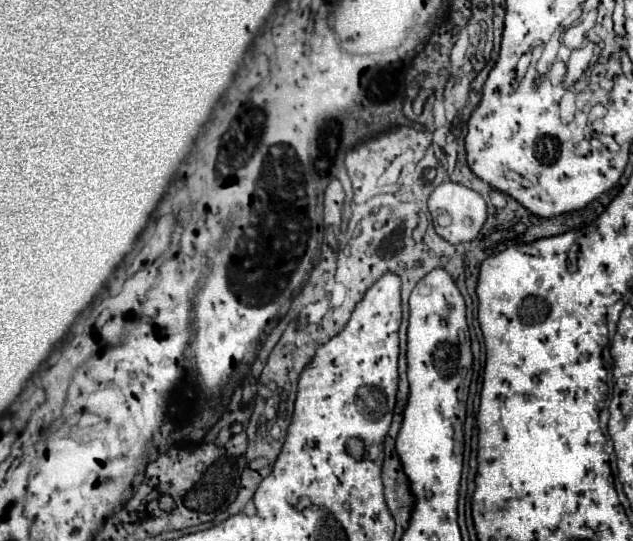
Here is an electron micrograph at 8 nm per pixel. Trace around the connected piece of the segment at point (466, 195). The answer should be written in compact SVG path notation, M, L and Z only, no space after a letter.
M443 182L429 196L429 212L433 216L433 226L441 238L445 238L451 244L463 244L477 238L487 218L487 204L483 196L477 194L475 190L455 182Z

